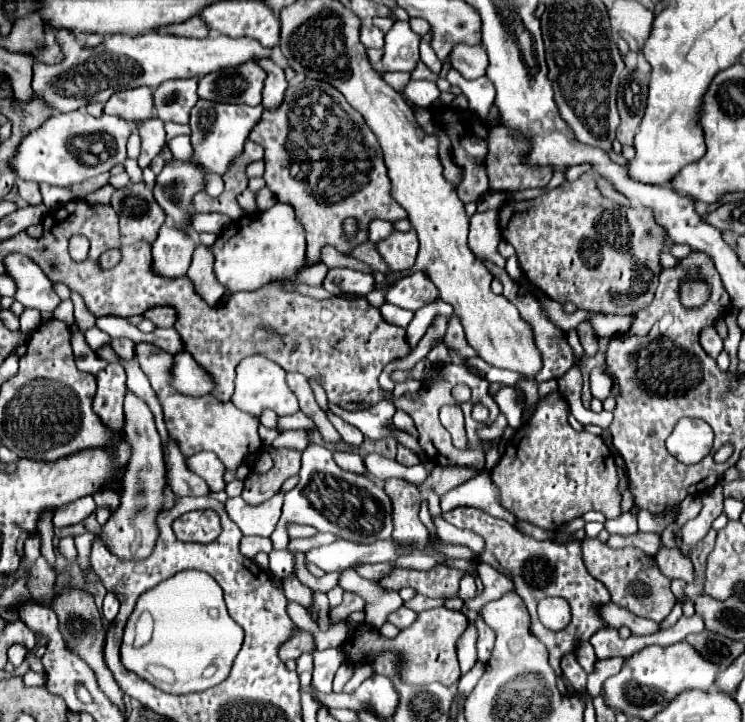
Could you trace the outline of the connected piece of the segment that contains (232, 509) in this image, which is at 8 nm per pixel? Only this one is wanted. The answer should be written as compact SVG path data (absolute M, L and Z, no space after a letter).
M278 493L260 505L248 505L242 497L234 497L228 499L224 507L228 517L240 527L244 535L270 537L280 519L282 501L284 501L284 493Z

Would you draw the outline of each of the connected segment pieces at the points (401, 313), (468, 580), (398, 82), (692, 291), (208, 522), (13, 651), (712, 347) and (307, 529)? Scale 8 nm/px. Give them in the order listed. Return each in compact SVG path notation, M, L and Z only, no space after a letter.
M384 303L380 307L380 311L386 322L398 325L398 327L408 327L408 323L414 317L414 313L411 310L403 309L389 303Z
M464 575L462 583L460 583L458 597L460 597L462 601L470 601L470 599L476 597L476 583L474 583L474 579L472 579L470 575Z
M380 71L380 75L394 89L402 89L410 81L410 73L386 73L386 71Z
M698 281L684 283L680 293L682 293L682 303L686 307L702 307L710 297L710 289L706 287L706 283L698 283Z
M190 511L174 521L174 533L180 541L212 543L220 535L220 519L214 511Z
M12 645L12 647L8 649L8 661L12 663L12 667L14 667L14 669L22 665L24 657L26 657L26 649L24 649L22 645Z
M710 325L710 327L704 327L702 333L700 333L700 345L702 349L710 355L710 357L718 357L718 353L722 351L722 339L720 335L716 333L716 329Z
M292 525L288 527L288 535L294 539L294 537L314 537L318 531L310 525Z

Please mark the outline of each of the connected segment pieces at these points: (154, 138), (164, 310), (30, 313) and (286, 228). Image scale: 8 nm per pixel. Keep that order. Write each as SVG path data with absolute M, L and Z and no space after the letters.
M150 119L138 127L140 139L142 139L142 153L138 159L138 165L144 169L150 165L150 161L162 151L162 145L166 141L164 123L160 119Z
M152 307L144 313L146 319L150 319L156 327L172 327L174 325L174 319L176 319L176 311L172 307Z
M24 309L24 313L20 315L20 329L24 333L30 333L36 329L41 321L41 316L36 309Z
M276 203L268 211L260 211L254 215L244 215L238 221L232 221L214 241L212 247L208 247L214 255L214 273L218 283L222 283L228 291L256 291L268 283L274 281L292 281L298 271L306 267L306 231L298 223L294 207L286 203Z

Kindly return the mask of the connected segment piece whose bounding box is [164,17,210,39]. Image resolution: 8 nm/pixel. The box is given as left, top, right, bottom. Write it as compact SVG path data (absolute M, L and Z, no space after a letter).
M192 17L186 23L178 23L178 27L164 27L164 31L170 35L186 35L186 37L194 37L194 39L202 39L202 37L210 35L210 29L198 17Z

